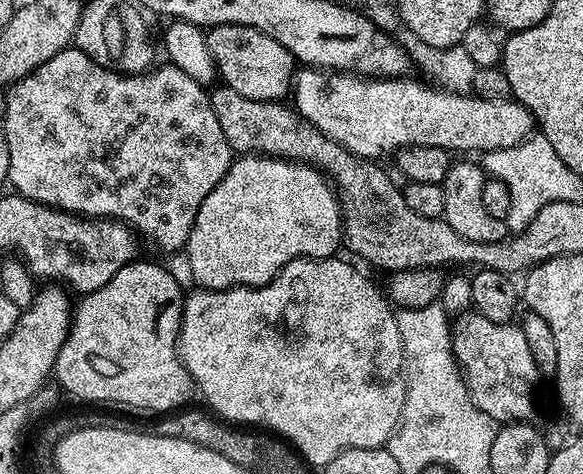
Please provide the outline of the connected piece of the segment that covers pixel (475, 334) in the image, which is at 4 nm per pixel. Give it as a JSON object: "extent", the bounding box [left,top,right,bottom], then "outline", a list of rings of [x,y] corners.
{"extent":[452,311,541,423],"outline":[[[474,311],[460,314],[452,324],[452,347],[474,403],[496,423],[530,422],[535,391],[541,381],[523,329],[515,323],[488,321]]]}

